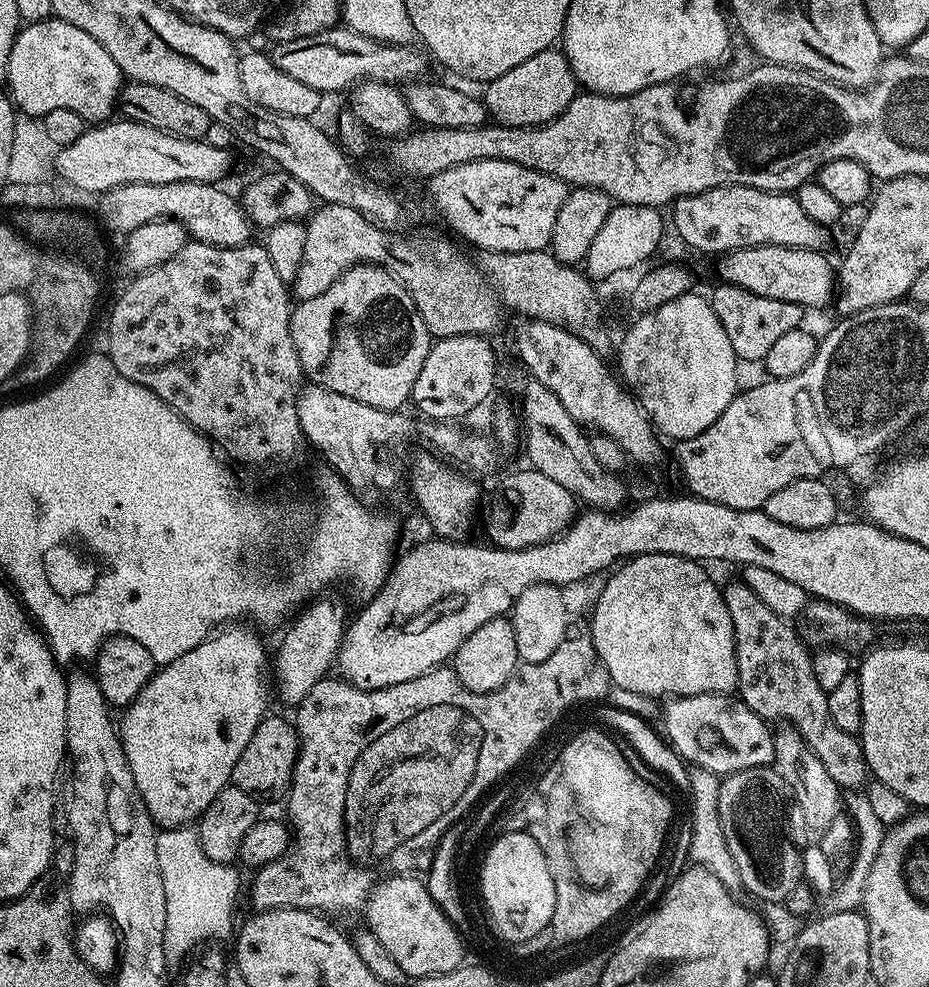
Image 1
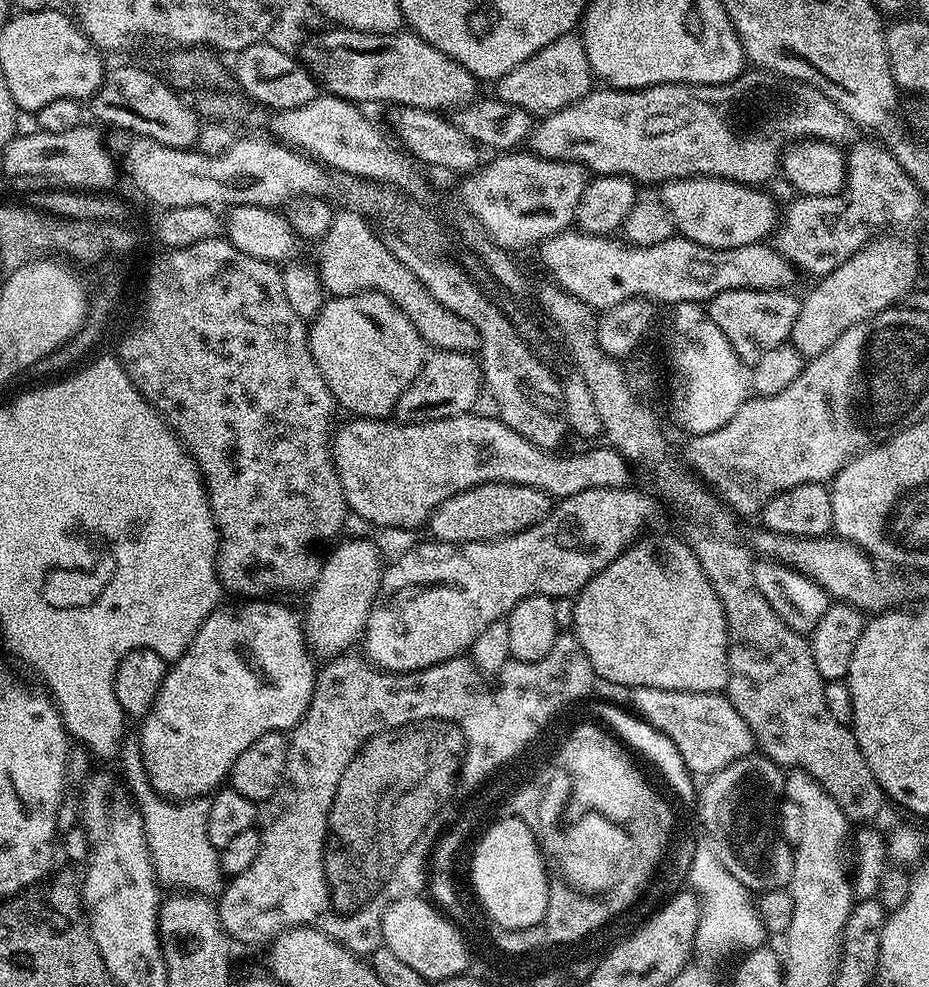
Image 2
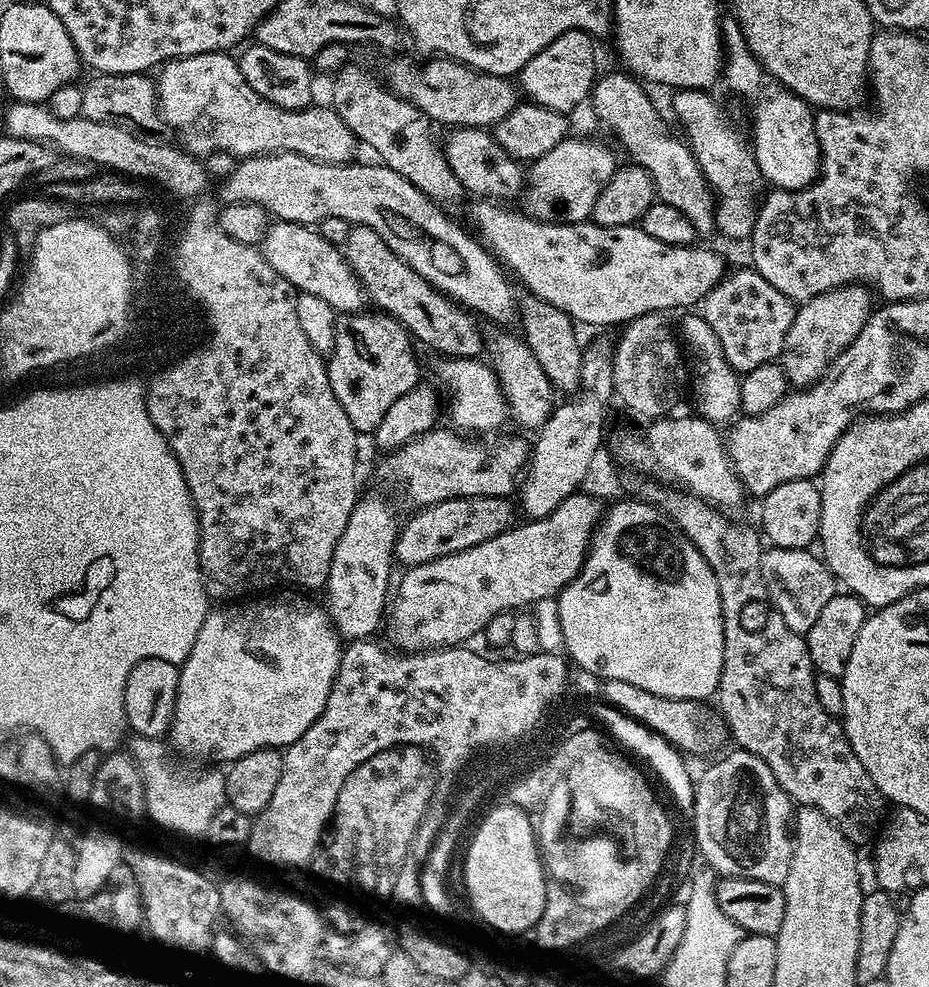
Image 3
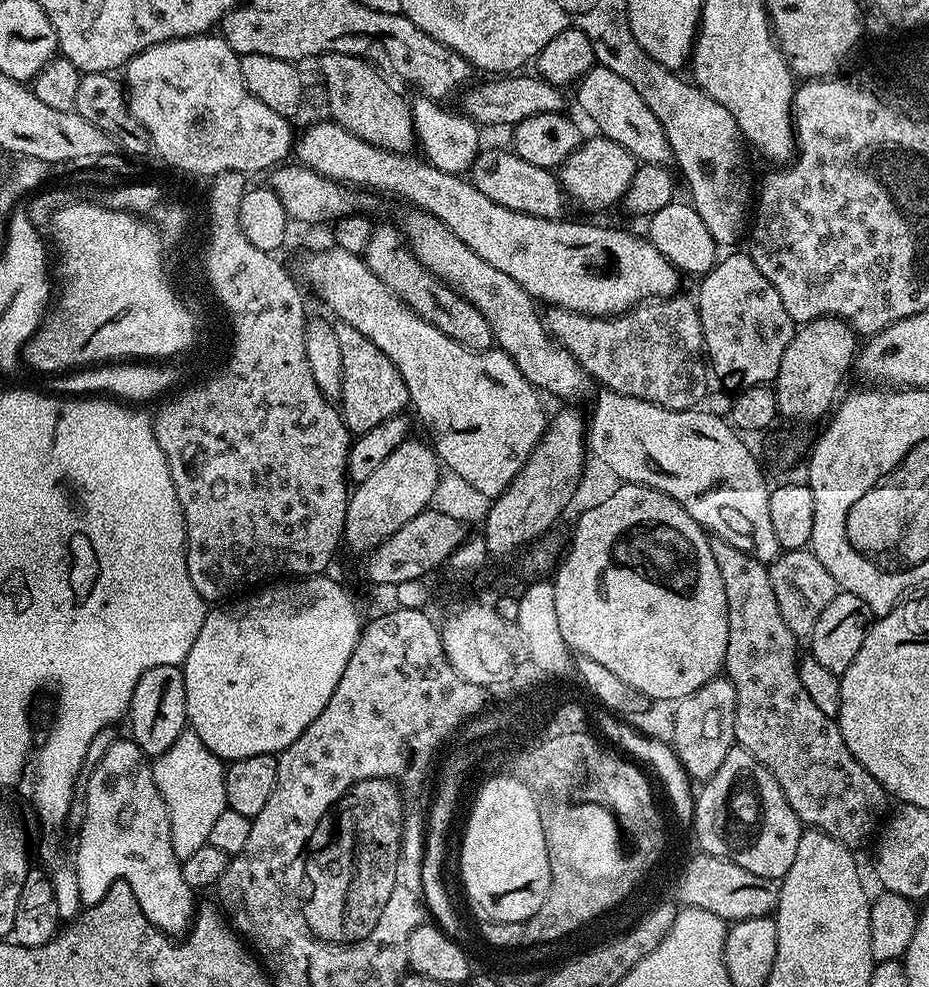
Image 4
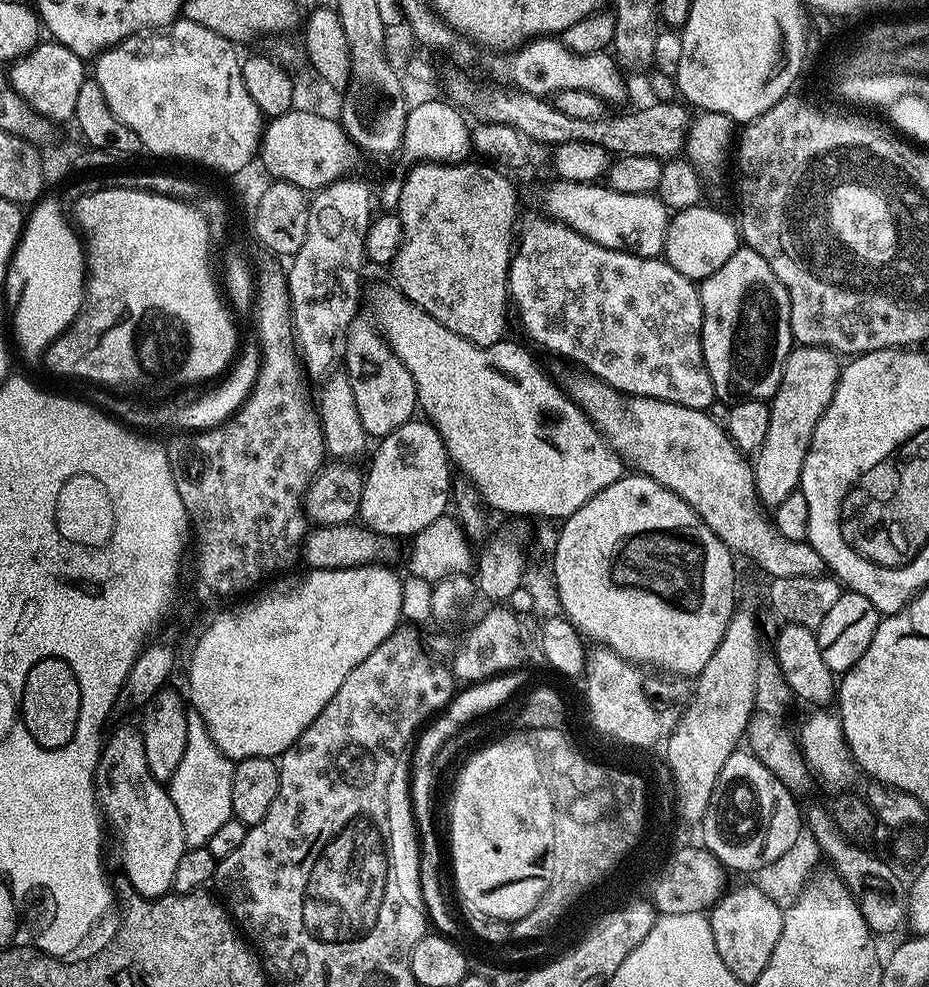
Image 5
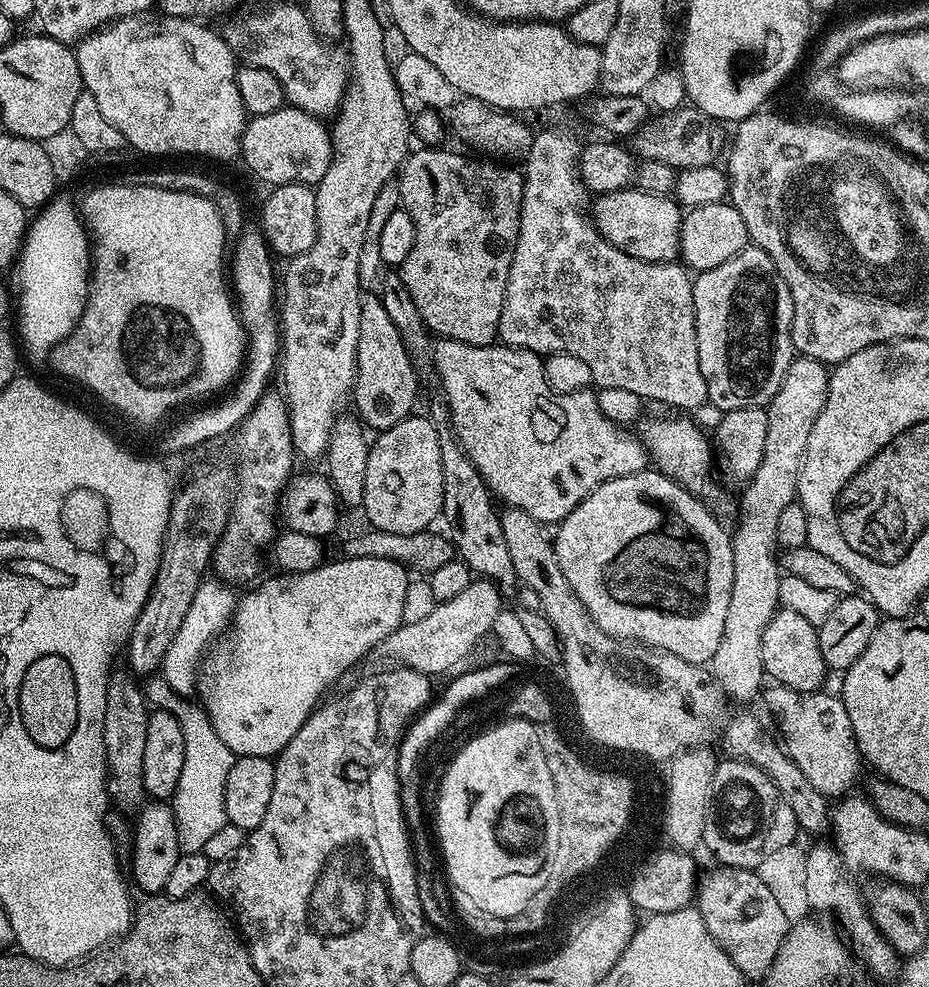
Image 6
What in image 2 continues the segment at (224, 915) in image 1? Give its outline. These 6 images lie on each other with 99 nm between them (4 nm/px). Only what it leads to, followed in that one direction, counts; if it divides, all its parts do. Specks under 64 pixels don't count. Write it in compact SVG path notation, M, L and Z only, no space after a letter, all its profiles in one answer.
M129 735L120 745L118 763L124 767L124 776L128 779L128 788L133 798L140 800L138 811L144 819L144 832L148 835L148 849L159 883L164 886L169 884L172 890L187 890L193 894L219 893L222 888L220 853L210 842L210 834L206 834L211 799L173 802L156 795L144 769L139 735Z

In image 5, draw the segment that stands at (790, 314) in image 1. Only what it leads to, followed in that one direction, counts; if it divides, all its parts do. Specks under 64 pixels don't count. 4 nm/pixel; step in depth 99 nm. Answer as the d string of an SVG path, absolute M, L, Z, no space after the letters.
M737 248L723 266L714 270L705 280L699 281L702 302L702 354L710 382L716 391L717 401L739 402L742 400L771 401L772 395L782 382L782 370L786 358L792 352L792 323L790 322L790 298L786 286L778 282L774 270L754 249Z

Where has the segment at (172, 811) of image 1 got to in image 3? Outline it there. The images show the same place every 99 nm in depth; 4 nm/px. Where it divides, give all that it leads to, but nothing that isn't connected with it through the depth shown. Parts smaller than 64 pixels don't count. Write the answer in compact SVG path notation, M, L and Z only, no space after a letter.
M296 590L287 594L260 594L209 611L190 654L179 665L172 725L166 733L177 753L189 752L192 758L209 756L212 762L231 762L256 748L283 750L314 726L326 706L326 698L330 698L340 665L342 637L325 605L315 604L308 596L311 595Z

